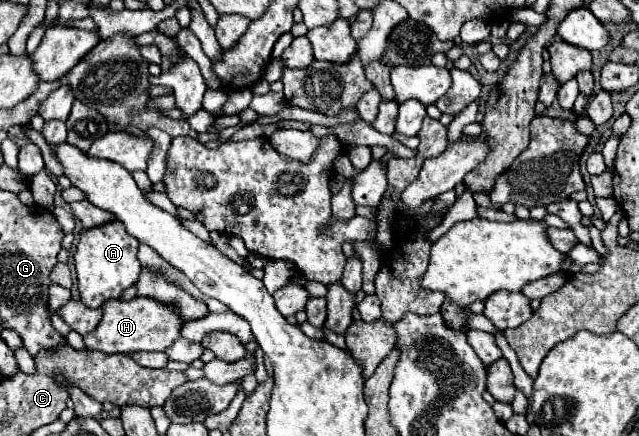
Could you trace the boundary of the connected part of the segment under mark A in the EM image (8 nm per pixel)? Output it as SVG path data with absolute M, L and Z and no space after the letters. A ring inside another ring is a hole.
M114 219L106 225L98 225L94 229L84 229L80 233L80 241L76 245L74 265L78 275L78 289L82 301L96 309L108 299L118 299L124 289L132 287L140 275L140 261L136 257L138 253L138 239L130 237L126 233L122 221Z

